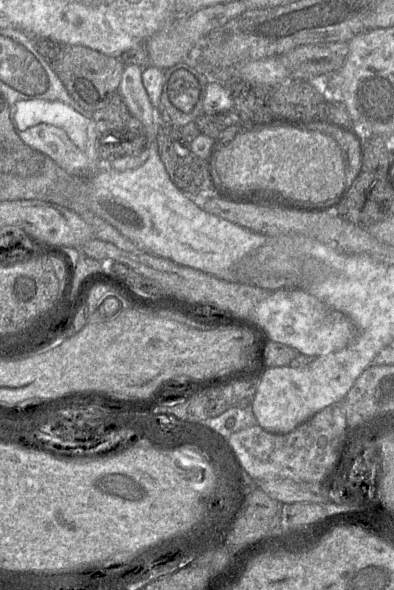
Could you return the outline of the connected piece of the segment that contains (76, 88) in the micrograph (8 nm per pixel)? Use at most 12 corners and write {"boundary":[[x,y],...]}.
{"boundary":[[62,45],[52,69],[88,113],[118,92],[119,58]]}

